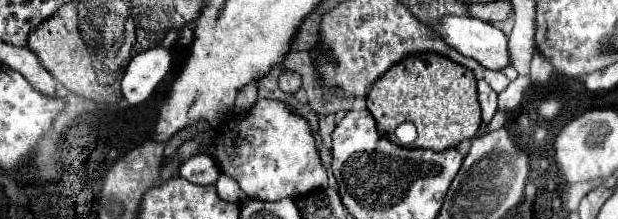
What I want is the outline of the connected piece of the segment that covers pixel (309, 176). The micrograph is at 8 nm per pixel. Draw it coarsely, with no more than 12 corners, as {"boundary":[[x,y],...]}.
{"boundary":[[260,99],[206,153],[252,199],[328,187],[308,121]]}

